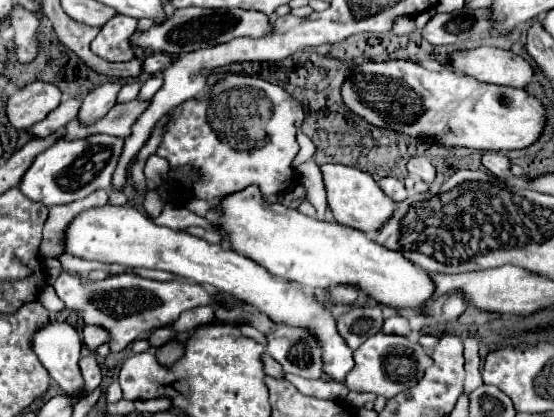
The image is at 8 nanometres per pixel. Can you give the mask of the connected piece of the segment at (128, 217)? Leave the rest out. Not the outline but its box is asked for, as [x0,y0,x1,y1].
[63,206,353,382]

